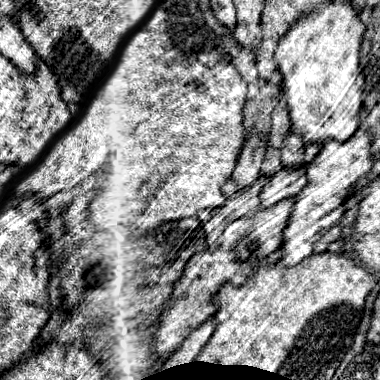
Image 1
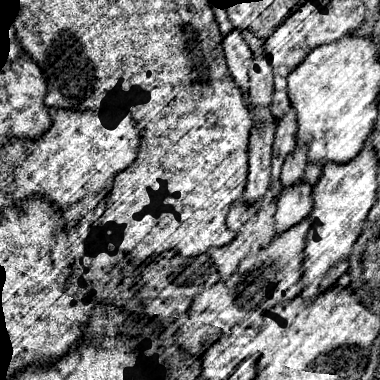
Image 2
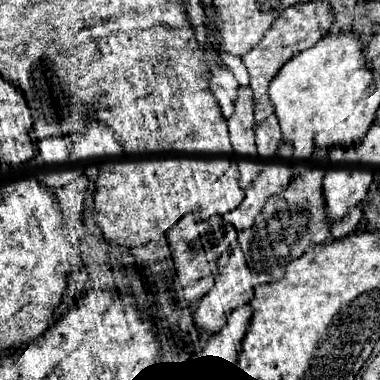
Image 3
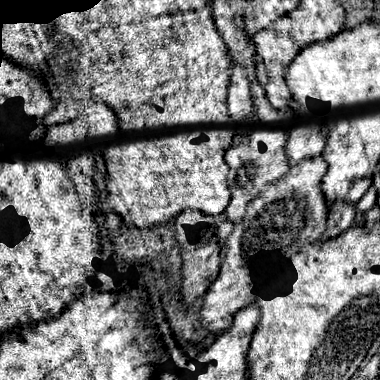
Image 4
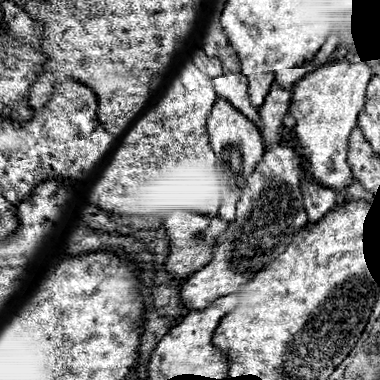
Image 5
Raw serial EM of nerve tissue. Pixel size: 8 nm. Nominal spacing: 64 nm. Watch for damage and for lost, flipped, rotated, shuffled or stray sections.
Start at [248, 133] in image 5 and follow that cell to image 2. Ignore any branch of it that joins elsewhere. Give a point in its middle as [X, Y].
[254, 229]

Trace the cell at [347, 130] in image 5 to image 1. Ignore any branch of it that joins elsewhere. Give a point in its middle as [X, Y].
[343, 165]

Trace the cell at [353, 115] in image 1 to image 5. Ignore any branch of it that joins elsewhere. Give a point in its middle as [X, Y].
[277, 22]

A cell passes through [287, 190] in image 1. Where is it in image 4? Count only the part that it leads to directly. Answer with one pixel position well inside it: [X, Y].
[306, 144]

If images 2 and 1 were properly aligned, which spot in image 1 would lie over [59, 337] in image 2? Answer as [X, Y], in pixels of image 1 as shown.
[27, 325]

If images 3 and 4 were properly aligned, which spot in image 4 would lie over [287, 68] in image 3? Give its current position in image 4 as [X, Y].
[302, 60]

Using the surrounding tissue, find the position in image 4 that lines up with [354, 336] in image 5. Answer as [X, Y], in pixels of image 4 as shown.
[367, 344]

